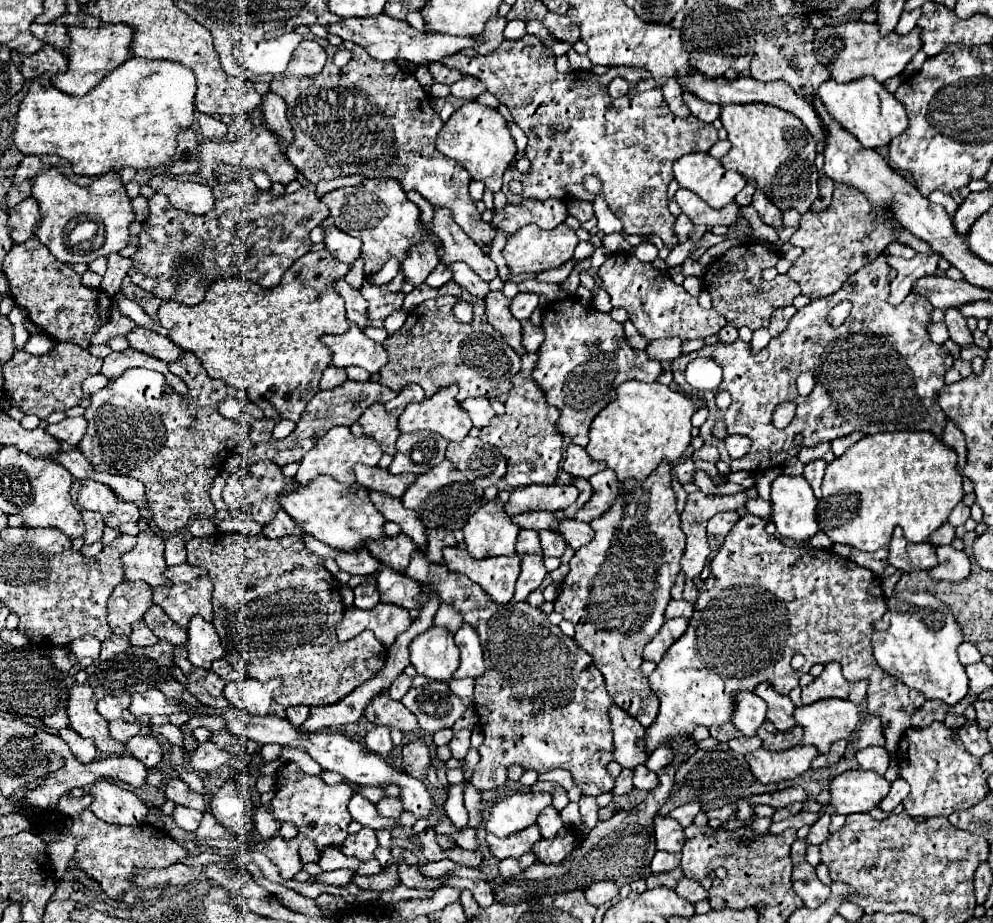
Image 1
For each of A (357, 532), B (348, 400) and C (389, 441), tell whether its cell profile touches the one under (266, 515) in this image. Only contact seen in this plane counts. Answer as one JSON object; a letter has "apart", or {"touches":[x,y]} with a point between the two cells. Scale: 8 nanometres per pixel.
{"A":{"touches":[286,493]},"B":{"touches":[260,461]},"C":"apart"}

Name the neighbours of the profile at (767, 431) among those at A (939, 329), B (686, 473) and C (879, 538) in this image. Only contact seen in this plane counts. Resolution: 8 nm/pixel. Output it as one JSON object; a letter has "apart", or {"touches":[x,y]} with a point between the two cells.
{"A":{"touches":[929,336]},"B":"apart","C":{"touches":[905,430]}}

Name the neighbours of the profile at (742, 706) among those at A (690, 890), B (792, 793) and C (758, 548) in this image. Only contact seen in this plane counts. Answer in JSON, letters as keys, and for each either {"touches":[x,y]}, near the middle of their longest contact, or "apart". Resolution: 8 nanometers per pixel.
{"A":"apart","B":"apart","C":{"touches":[735,700]}}

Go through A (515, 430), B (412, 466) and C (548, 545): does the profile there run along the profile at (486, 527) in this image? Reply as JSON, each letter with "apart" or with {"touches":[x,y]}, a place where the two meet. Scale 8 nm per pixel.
{"A":"apart","B":"apart","C":"apart"}

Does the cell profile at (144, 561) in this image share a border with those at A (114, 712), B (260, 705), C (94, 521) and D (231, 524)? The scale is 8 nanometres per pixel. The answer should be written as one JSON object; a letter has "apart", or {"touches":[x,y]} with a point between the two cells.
{"A":"apart","B":"apart","C":"apart","D":"apart"}

